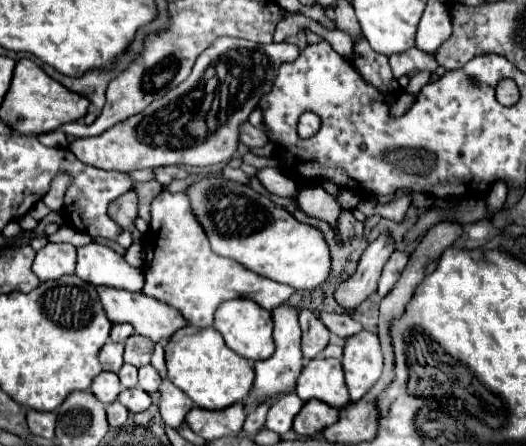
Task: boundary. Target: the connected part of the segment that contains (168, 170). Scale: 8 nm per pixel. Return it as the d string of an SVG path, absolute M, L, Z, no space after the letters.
M157 167L153 173L155 173L155 181L159 181L161 185L169 185L173 179L187 177L187 171L181 167Z

